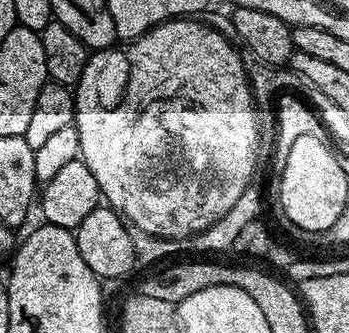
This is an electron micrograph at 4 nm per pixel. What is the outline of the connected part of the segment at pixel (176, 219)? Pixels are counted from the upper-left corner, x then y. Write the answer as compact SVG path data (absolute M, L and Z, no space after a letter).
M168 20L142 34L140 38L116 45L114 48L92 53L87 59L83 81L74 87L75 120L73 125L81 136L79 157L97 176L99 193L106 205L118 212L128 223L135 225L154 239L181 239L193 237L213 223L221 221L233 208L241 194L253 182L255 174L255 153L259 150L259 118L255 115L257 103L247 80L247 69L243 66L241 54L231 47L232 43L203 25L199 20Z

